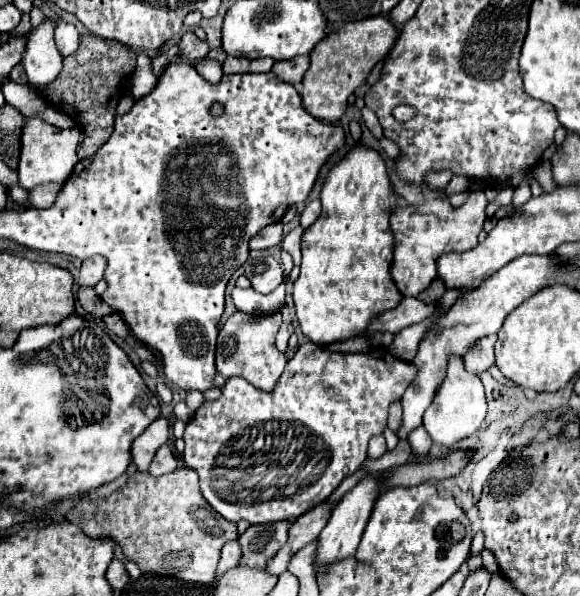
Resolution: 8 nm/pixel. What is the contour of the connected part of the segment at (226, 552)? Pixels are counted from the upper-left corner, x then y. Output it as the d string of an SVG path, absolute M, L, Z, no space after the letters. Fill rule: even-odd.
M237 540L228 541L224 547L222 547L222 559L220 559L220 565L216 569L215 578L218 580L228 569L236 567L242 556L241 548Z

